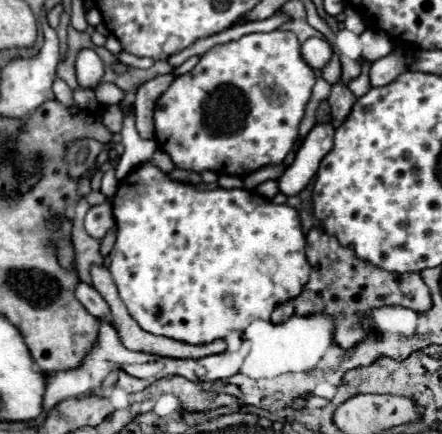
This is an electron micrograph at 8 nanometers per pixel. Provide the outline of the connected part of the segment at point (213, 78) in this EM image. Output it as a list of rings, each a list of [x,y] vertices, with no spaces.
[[[274,30],[246,34],[236,42],[214,46],[186,74],[178,76],[158,98],[154,110],[156,142],[172,158],[176,168],[190,172],[212,170],[216,174],[246,176],[270,164],[282,164],[298,138],[298,126],[312,96],[316,76],[300,56],[294,32]]]

